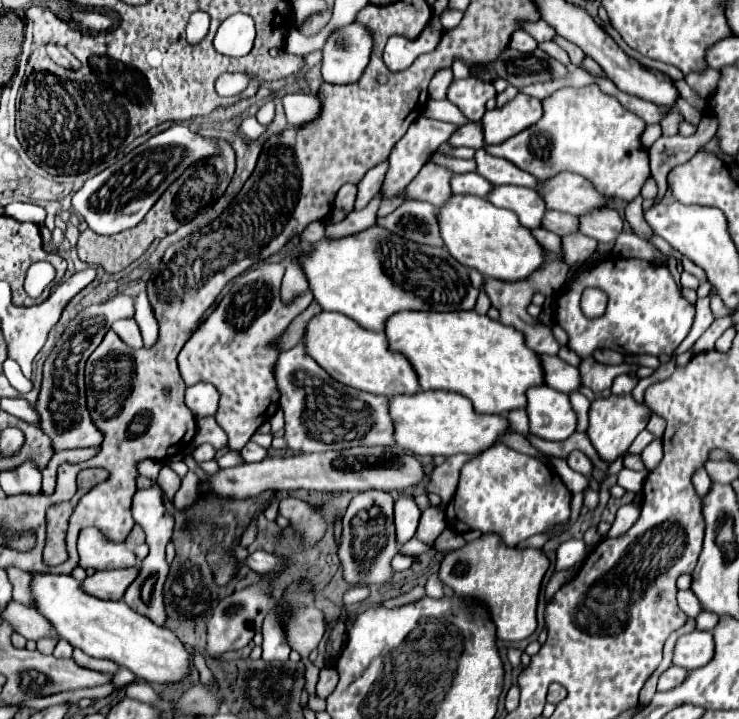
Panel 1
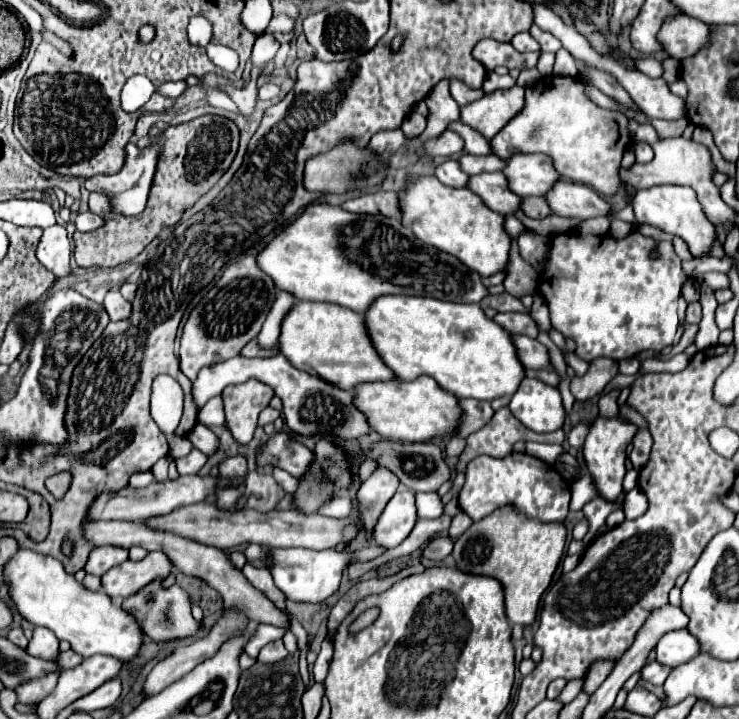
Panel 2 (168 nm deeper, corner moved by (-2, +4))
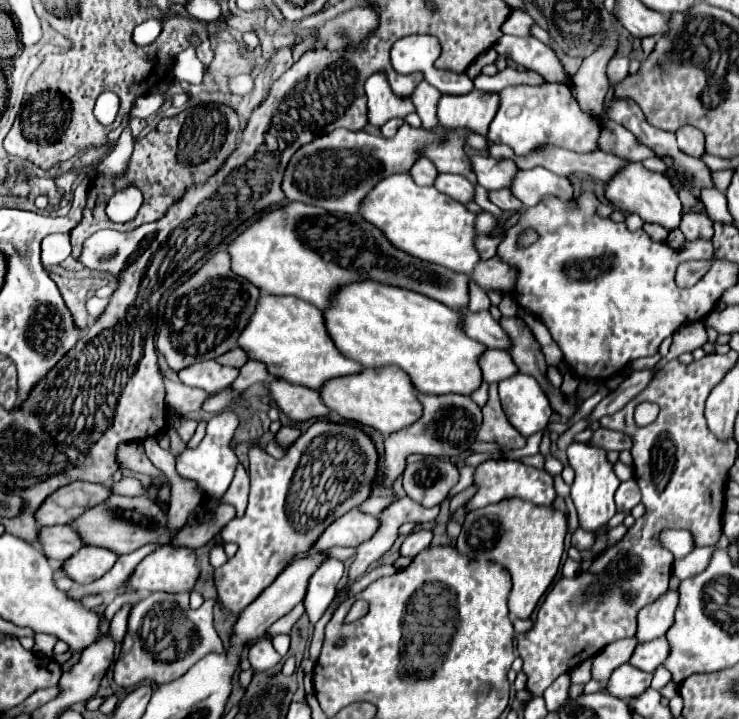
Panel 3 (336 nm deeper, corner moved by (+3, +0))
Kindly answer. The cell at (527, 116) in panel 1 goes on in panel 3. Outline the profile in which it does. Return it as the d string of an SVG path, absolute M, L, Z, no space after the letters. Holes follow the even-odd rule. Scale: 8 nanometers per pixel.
M474 89L464 97L442 97L438 103L438 121L446 129L468 129L476 135L488 133L488 125L500 107L498 93Z

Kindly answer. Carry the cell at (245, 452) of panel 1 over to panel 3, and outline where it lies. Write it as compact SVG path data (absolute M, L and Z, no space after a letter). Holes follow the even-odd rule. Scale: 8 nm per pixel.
M286 425L286 427L282 427L278 433L276 433L276 443L284 449L284 451L288 451L288 447L296 441L300 437L300 431L296 429L296 427L290 427L290 425Z

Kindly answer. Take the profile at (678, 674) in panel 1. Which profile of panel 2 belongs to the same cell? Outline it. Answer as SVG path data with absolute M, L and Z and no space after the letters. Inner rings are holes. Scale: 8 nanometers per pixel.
M651 661L651 663L647 663L641 669L641 679L647 681L647 683L651 683L651 685L663 685L669 673L671 673L669 667L665 667L665 665L657 663L657 661Z

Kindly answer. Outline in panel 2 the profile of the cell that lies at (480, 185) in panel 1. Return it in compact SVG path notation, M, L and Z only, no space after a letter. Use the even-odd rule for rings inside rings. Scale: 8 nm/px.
M447 159L435 167L435 177L449 187L463 187L467 185L469 175L465 175L457 163L457 159Z

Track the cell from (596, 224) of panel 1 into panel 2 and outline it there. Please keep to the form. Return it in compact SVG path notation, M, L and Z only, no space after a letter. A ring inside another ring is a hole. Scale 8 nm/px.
M559 179L545 195L545 201L549 209L561 217L593 219L599 215L611 215L609 203L605 203L591 187L567 179Z

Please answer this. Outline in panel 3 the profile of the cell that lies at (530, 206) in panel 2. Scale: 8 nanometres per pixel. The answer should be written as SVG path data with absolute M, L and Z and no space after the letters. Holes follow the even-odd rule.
M500 189L496 193L490 193L490 201L500 207L502 211L520 211L524 209L522 201L518 197L514 197L512 193L508 193L508 189Z

